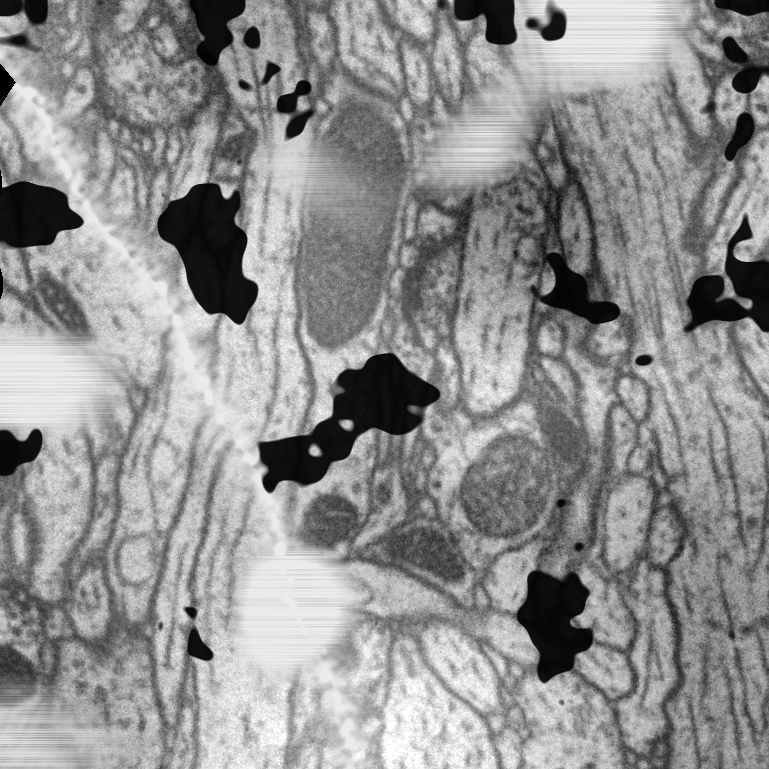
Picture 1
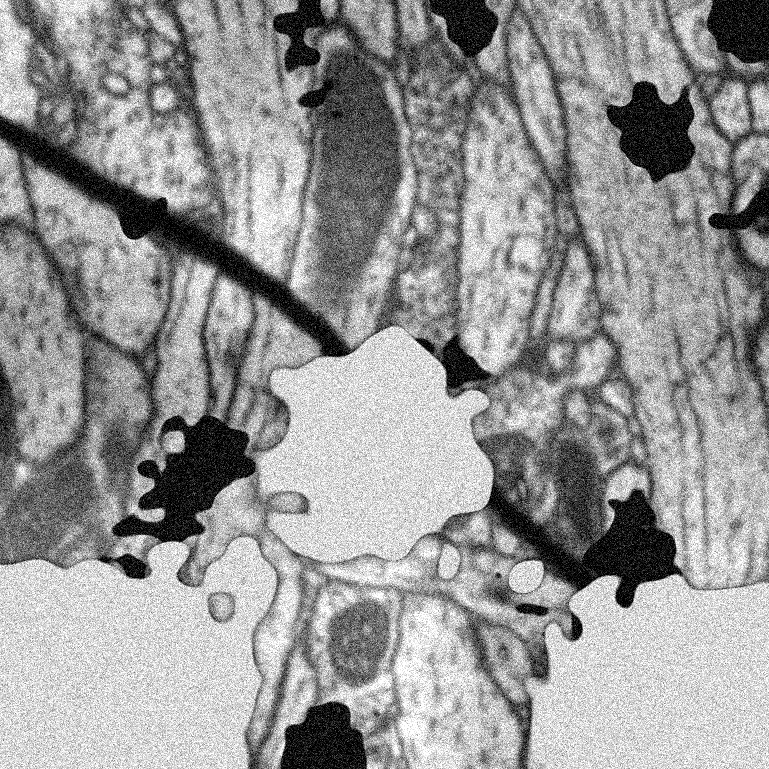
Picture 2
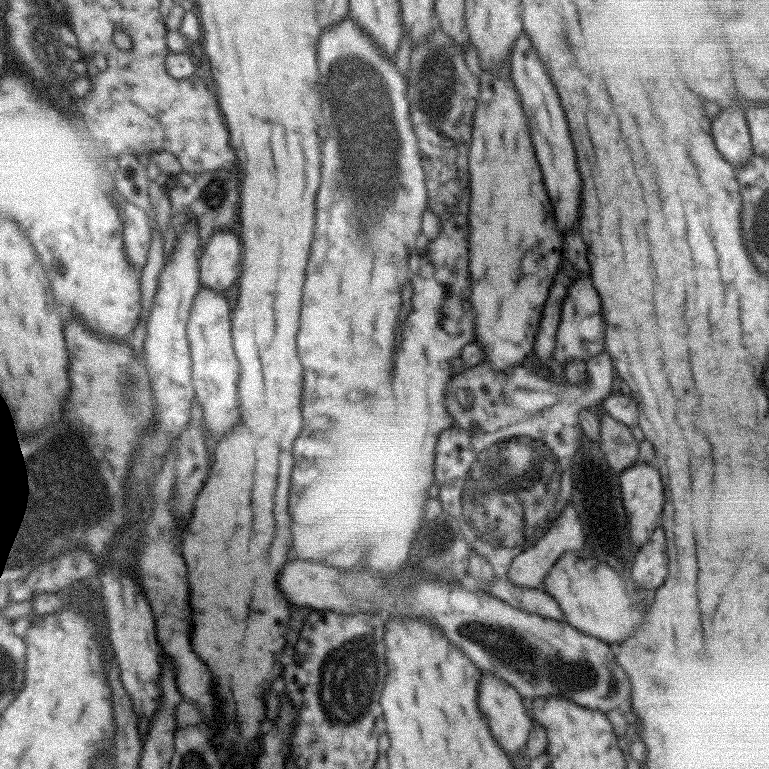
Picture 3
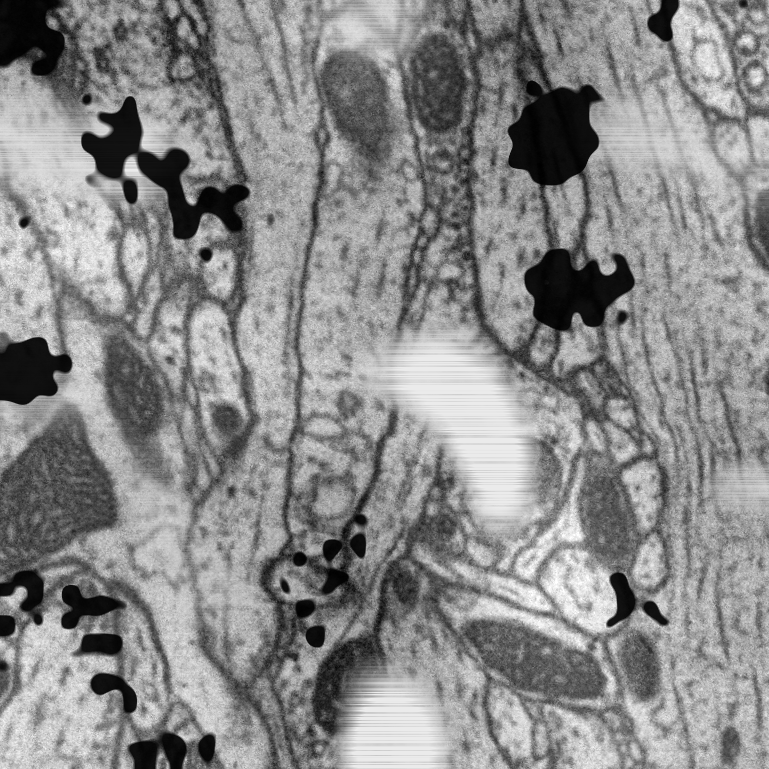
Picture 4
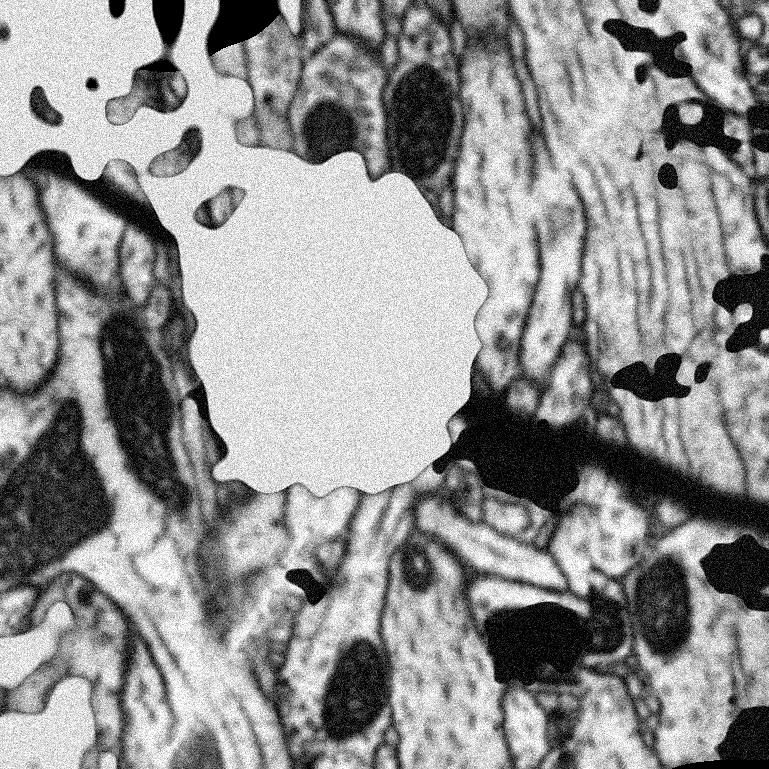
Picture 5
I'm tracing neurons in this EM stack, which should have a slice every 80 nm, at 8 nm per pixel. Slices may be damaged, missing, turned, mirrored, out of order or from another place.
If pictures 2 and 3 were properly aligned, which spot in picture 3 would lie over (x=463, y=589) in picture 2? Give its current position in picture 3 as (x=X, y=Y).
(x=449, y=628)

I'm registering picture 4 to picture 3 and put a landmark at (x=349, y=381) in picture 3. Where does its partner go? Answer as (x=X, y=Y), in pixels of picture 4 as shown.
(x=349, y=381)

